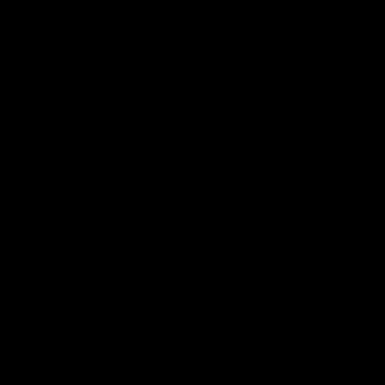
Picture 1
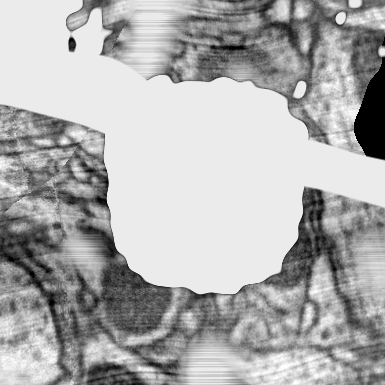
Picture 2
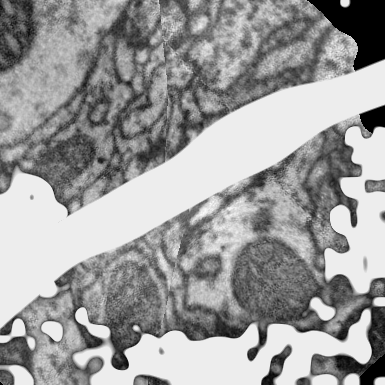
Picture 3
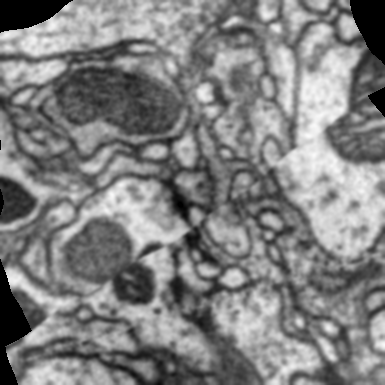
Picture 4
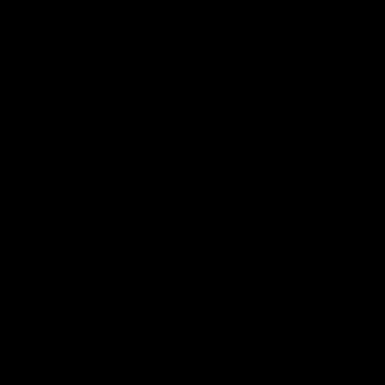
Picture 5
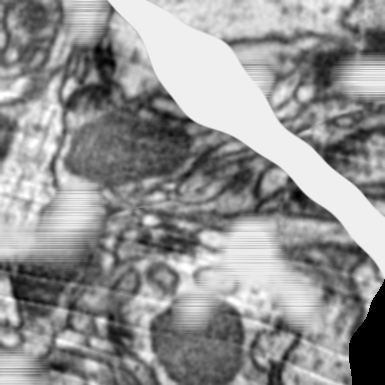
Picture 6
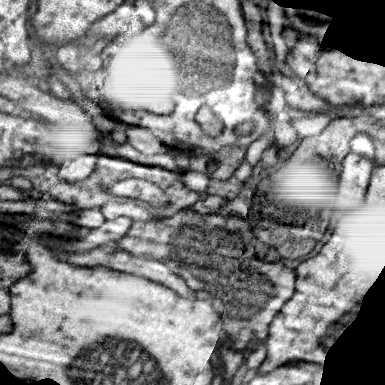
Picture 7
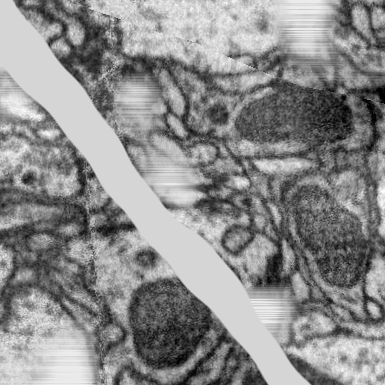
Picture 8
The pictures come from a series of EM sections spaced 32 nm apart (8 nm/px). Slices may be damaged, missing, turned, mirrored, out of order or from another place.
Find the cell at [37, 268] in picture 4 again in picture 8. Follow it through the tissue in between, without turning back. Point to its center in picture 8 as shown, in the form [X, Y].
[210, 372]

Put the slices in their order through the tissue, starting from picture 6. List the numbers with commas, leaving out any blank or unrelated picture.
6, 7, 8, 3, 2, 4

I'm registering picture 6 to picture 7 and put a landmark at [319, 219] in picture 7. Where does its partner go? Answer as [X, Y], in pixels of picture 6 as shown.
[18, 261]

